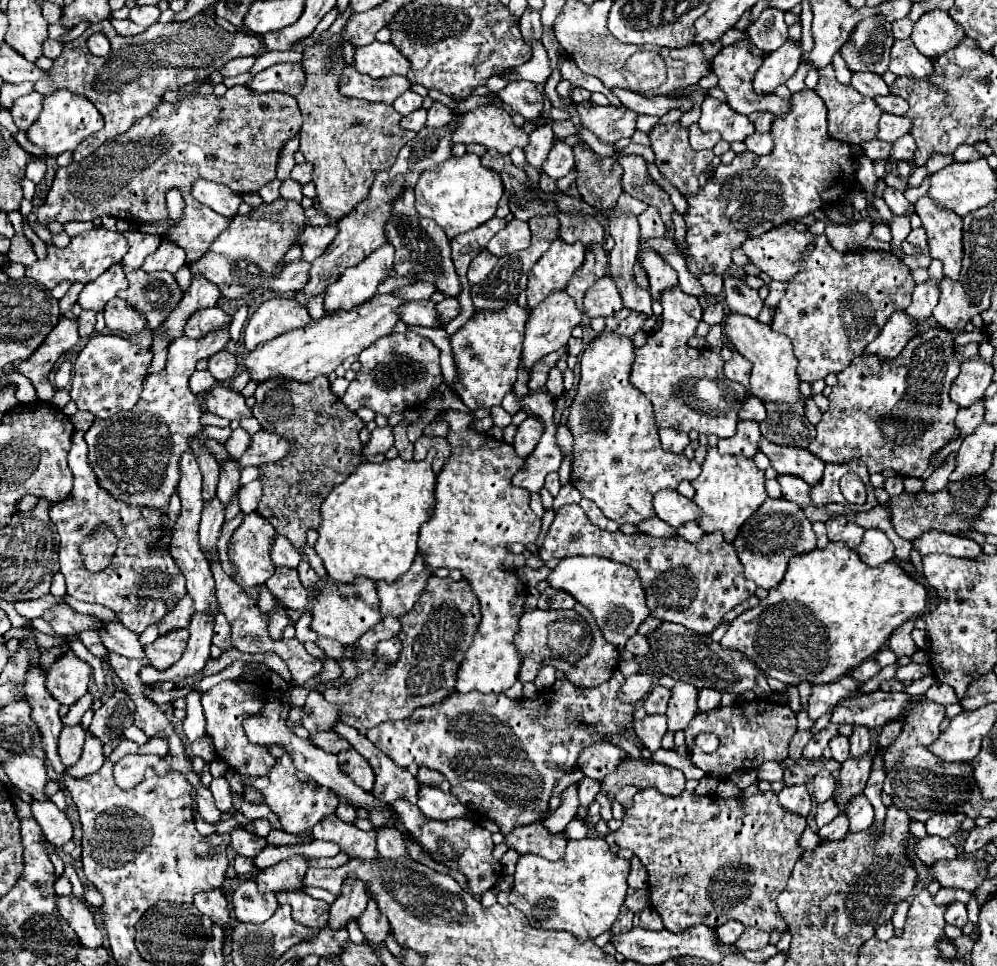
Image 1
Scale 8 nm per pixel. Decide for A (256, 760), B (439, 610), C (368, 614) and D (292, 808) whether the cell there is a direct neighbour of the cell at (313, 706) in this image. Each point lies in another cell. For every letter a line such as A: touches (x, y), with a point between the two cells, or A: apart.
A: apart
B: touches (332, 705)
C: apart
D: apart

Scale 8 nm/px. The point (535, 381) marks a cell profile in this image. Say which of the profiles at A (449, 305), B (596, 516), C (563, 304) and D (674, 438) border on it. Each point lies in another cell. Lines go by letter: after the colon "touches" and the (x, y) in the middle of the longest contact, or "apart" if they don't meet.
A: apart
B: apart
C: touches (547, 354)
D: apart

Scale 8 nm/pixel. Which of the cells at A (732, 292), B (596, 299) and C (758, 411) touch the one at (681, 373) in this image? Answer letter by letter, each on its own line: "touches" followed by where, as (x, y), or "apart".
A: apart
B: apart
C: touches (740, 408)

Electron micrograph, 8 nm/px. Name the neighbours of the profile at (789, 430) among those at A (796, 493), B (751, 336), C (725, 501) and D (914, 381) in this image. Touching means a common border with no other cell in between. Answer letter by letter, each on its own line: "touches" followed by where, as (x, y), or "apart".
A: apart
B: touches (781, 401)
C: apart
D: touches (813, 437)

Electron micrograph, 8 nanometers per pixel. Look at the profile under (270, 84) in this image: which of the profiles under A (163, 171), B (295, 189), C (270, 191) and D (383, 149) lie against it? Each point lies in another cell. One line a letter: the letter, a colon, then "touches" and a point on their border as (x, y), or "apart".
A: touches (268, 92)
B: apart
C: apart
D: touches (303, 81)

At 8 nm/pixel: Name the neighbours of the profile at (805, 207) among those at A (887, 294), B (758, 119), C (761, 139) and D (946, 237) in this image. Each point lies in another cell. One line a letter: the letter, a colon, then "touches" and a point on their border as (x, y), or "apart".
A: touches (762, 232)
B: touches (771, 123)
C: touches (766, 154)
D: apart

